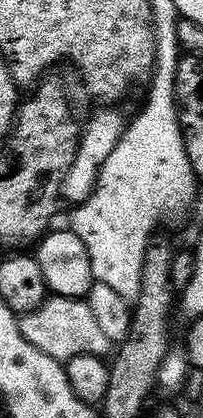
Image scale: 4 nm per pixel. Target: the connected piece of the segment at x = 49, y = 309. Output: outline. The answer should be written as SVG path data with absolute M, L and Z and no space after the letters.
M50 294L36 309L18 318L18 327L24 340L28 340L32 348L40 348L44 356L52 356L57 362L63 364L72 360L72 356L81 354L106 356L112 350L112 344L108 336L104 336L96 316L92 316L92 308L86 298Z

